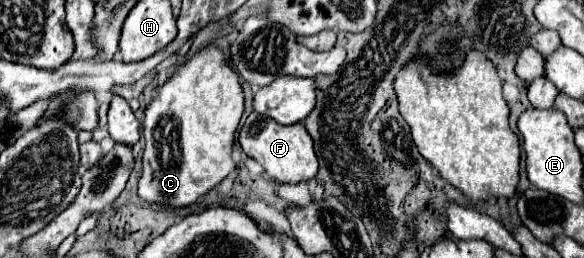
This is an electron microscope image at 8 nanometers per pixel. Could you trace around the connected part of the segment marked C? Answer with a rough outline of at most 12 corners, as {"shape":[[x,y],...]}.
{"shape":[[207,46],[147,108],[139,198],[185,208],[237,168],[239,76]]}

